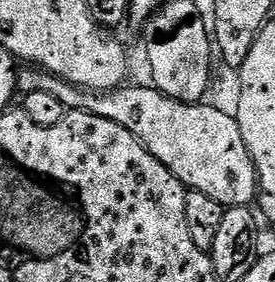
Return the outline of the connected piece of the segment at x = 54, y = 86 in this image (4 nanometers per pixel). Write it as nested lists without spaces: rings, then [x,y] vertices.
[[[26,65],[19,70],[17,90],[23,96],[28,93],[49,93],[52,97],[56,97],[56,101],[60,101],[60,105],[64,105],[67,111],[90,112],[94,116],[105,117],[108,121],[116,121],[137,136],[145,148],[189,190],[215,198],[224,208],[247,207],[255,202],[258,192],[258,174],[247,146],[244,145],[237,118],[229,117],[204,104],[178,102],[150,85],[130,86],[123,85],[107,92],[87,91],[83,87],[72,85],[72,81],[64,81],[59,75],[52,75],[35,65]]]

